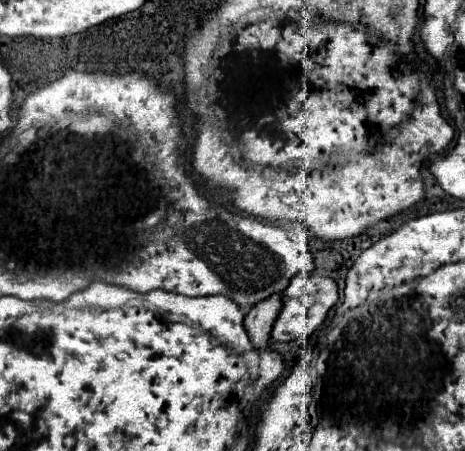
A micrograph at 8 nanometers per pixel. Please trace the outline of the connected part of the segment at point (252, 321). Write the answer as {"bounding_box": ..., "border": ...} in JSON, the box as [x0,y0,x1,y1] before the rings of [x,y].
{"bounding_box":[244,295,280,349],"border":[[[272,295],[268,297],[268,301],[260,301],[260,305],[254,305],[246,315],[244,327],[256,349],[266,349],[270,345],[270,331],[280,313],[280,307],[280,295]]]}

